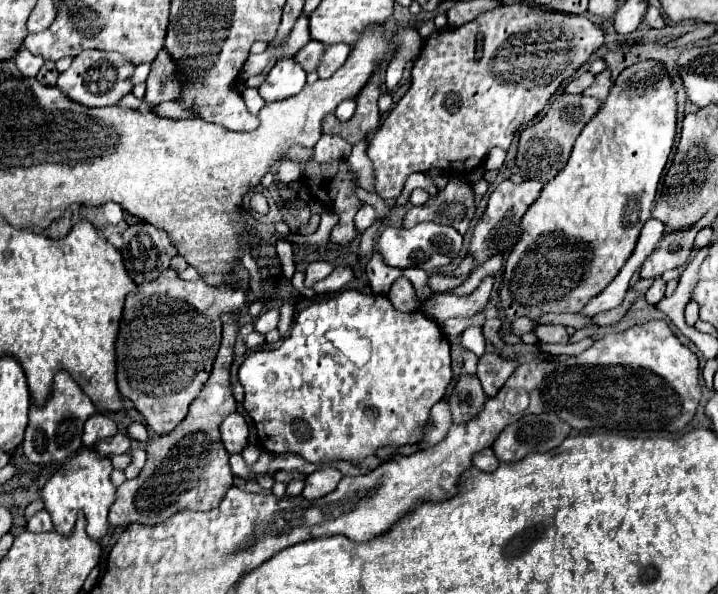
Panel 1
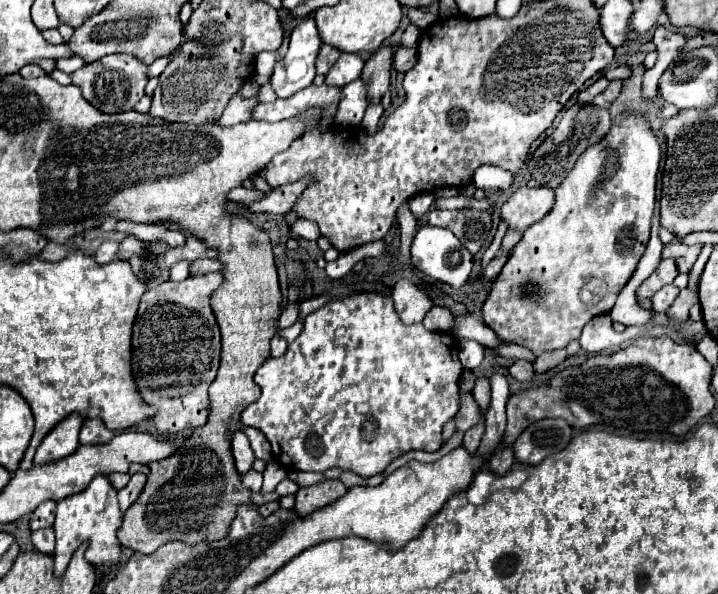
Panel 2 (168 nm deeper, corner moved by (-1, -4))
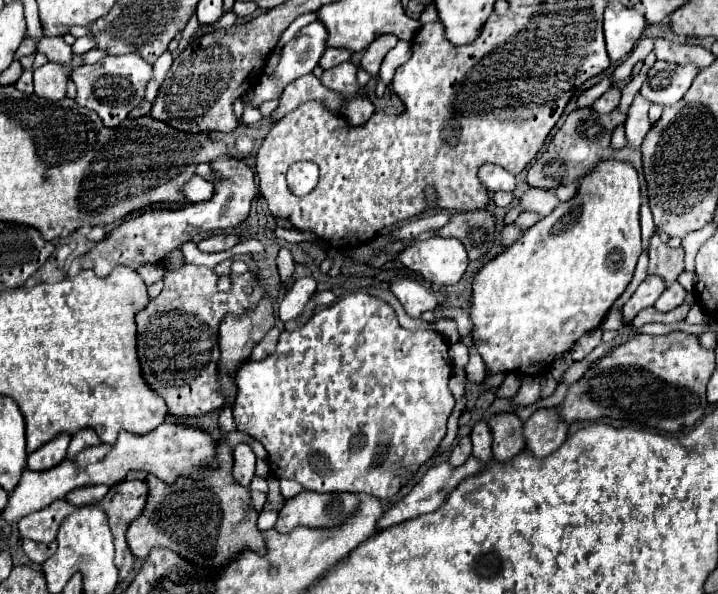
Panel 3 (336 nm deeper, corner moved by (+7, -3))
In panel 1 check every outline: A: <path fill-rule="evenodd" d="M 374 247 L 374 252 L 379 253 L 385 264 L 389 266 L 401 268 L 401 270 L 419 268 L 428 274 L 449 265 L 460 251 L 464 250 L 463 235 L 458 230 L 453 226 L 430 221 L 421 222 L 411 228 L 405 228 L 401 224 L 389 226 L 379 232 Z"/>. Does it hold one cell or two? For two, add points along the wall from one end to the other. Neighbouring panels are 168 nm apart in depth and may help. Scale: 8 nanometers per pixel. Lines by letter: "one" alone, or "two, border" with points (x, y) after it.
A: one

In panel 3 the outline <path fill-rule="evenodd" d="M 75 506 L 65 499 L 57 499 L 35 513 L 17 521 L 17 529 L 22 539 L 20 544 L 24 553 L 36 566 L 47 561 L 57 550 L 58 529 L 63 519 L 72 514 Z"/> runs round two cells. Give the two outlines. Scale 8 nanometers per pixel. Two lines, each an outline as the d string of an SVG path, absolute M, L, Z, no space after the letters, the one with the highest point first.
M57 499L35 513L17 521L17 529L21 539L32 539L36 543L48 544L55 542L58 529L63 519L72 514L75 506L65 499Z
M23 538L20 544L21 547L23 547L24 553L26 553L30 561L34 562L36 566L39 566L44 563L44 561L47 561L57 550L56 542L43 544L36 543L36 541L32 541L32 539Z

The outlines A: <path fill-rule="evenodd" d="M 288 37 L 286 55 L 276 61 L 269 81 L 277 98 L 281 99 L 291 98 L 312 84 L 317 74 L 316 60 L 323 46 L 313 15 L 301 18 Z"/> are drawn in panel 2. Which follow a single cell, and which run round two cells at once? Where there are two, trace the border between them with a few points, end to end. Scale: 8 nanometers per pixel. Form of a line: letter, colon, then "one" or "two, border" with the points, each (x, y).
A: one

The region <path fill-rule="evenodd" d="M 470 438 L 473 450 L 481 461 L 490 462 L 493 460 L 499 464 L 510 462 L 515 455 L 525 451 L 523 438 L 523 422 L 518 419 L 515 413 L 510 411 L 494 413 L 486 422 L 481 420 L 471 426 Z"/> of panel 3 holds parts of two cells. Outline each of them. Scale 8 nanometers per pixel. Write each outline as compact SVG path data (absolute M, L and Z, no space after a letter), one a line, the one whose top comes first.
M510 411L494 413L486 419L491 431L492 460L499 464L510 462L525 451L523 422Z
M481 420L471 426L470 438L473 444L473 450L481 461L490 462L492 460L491 449L491 431L488 424Z

